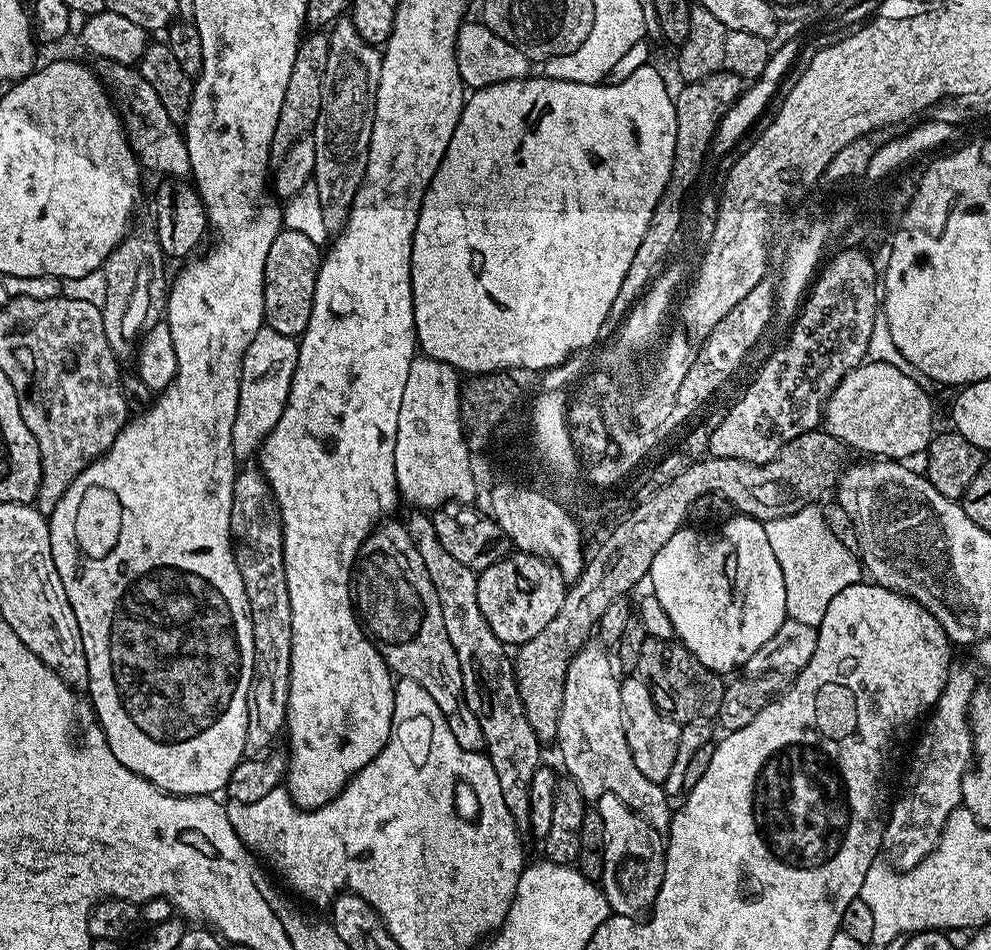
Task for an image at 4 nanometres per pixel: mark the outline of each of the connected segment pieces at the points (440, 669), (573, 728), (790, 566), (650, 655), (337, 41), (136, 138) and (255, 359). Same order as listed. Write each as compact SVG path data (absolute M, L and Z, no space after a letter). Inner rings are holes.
M396 518L385 519L364 539L356 555L351 586L356 615L368 639L375 644L389 669L397 677L418 682L418 686L422 686L426 694L438 702L438 710L442 710L450 726L450 734L458 738L458 746L462 746L462 750L484 752L482 726L478 726L478 718L474 718L464 701L462 666L458 666L458 654L454 646L450 646L450 634L446 634L446 622L442 622L442 606L438 606L434 582L430 582L430 574L426 574L426 562L422 562L418 546L414 546L407 527L401 521L399 524Z
M588 642L568 661L555 738L555 743L560 744L560 756L564 759L563 771L578 784L588 802L599 800L602 794L614 794L642 819L650 822L656 832L667 833L673 805L668 805L670 797L663 787L650 782L650 778L634 766L634 758L626 742L618 672L613 657L608 657L604 651L603 643Z
M816 506L800 508L789 516L769 520L764 529L766 538L770 538L770 550L774 550L778 566L782 566L788 619L806 622L806 626L820 625L834 594L857 584L856 571L859 573L862 568L857 553L834 538L830 526L826 526L823 511Z
M648 638L642 644L636 668L640 679L646 682L658 710L678 725L689 724L695 720L711 721L722 706L722 694L726 684L721 673L710 670L690 654L684 645L675 639L653 640Z
M341 18L327 29L326 66L322 78L322 110L310 133L314 142L312 180L318 190L325 229L335 234L348 221L352 199L364 180L372 133L374 89L380 80L381 53L362 38L350 18Z
M103 60L96 68L104 86L124 109L122 122L125 126L125 137L132 148L132 153L148 171L156 172L173 179L185 179L191 175L188 144L183 138L183 131L166 113L162 100L154 91L154 86L142 78L140 71L133 65L114 63Z
M262 327L258 330L254 342L250 342L240 363L238 408L234 414L232 431L232 450L237 461L244 462L247 456L255 457L270 430L274 430L278 418L282 418L297 362L297 341L286 334L278 334L278 330Z

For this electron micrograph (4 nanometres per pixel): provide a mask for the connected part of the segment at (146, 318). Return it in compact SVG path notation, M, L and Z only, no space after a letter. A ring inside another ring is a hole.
M151 223L144 224L141 228L133 227L130 234L124 237L123 242L108 255L108 260L102 269L106 278L106 302L100 305L100 313L102 326L106 326L106 342L110 344L110 350L117 361L124 362L127 356L128 359L135 357L141 336L146 330L161 323L165 315L170 280L169 277L164 277L164 263L166 257L156 237L156 229Z

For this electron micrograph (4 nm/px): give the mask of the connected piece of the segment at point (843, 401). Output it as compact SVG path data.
M886 362L859 364L845 374L828 396L822 417L823 427L831 436L838 438L841 444L849 449L857 448L860 454L867 454L872 458L904 462L909 459L907 456L927 453L934 427L932 428L932 400L923 386L925 387L915 375L898 370L898 366L886 366Z

